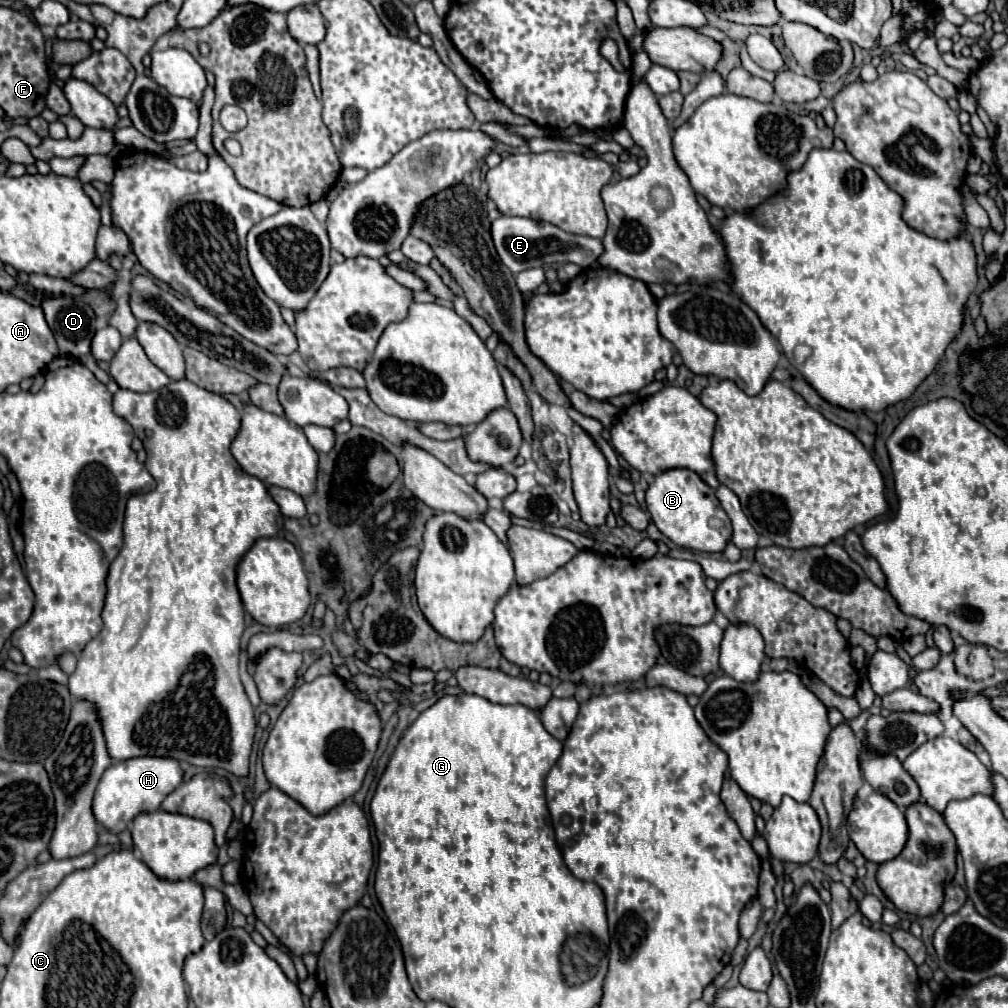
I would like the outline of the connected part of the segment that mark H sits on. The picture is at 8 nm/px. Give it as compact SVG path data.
M133 757L123 763L113 763L109 771L101 777L97 785L97 795L93 799L93 813L97 821L113 833L121 833L127 829L129 821L141 811L155 811L161 807L163 799L179 787L183 781L185 771L181 769L179 761L173 757Z

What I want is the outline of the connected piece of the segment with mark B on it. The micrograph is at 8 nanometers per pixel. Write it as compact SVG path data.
M667 469L655 475L645 489L647 511L657 529L675 545L693 551L723 551L731 537L731 521L715 497L715 491L691 469Z

